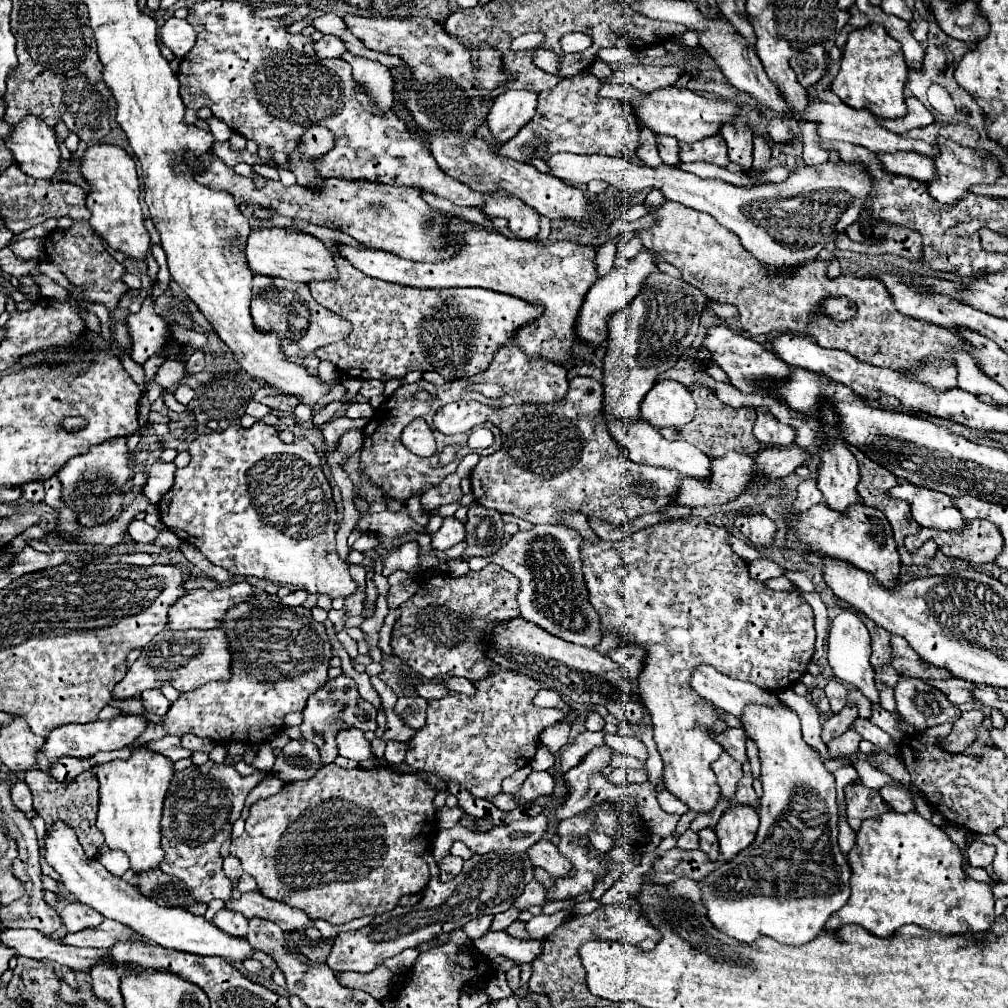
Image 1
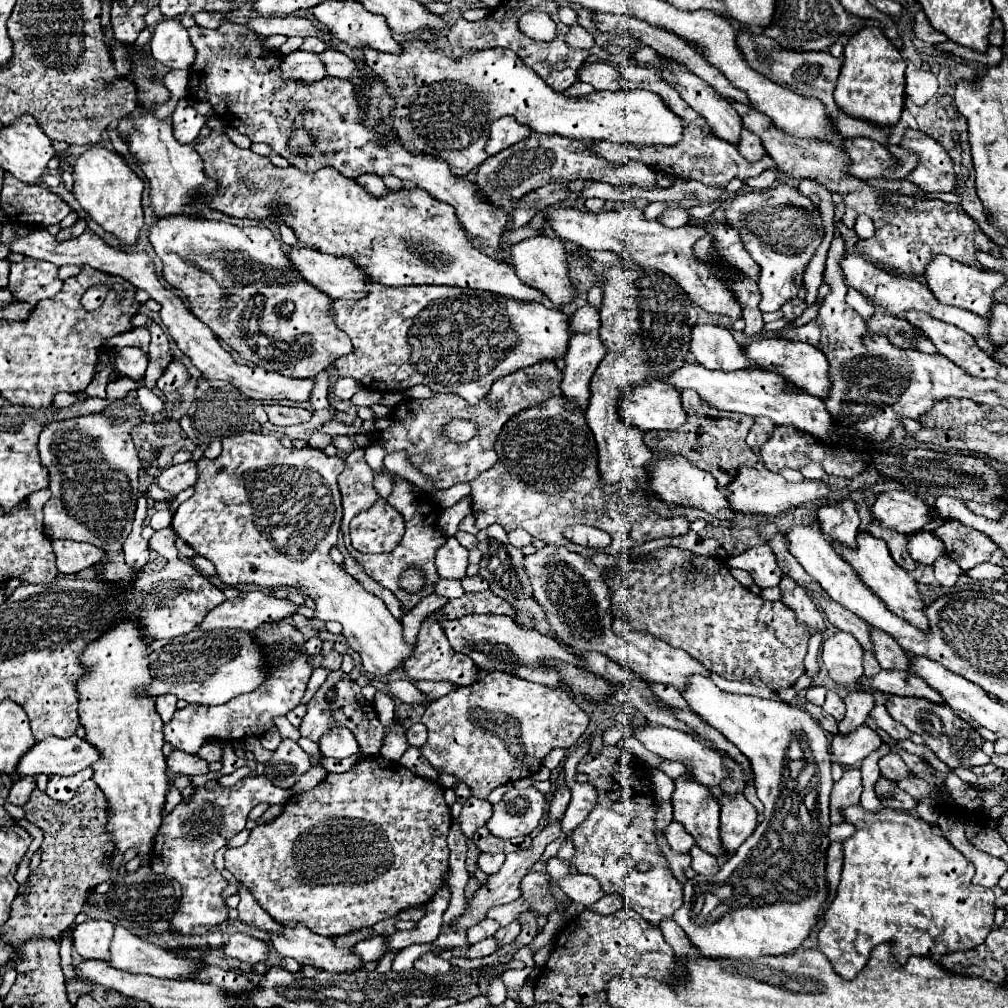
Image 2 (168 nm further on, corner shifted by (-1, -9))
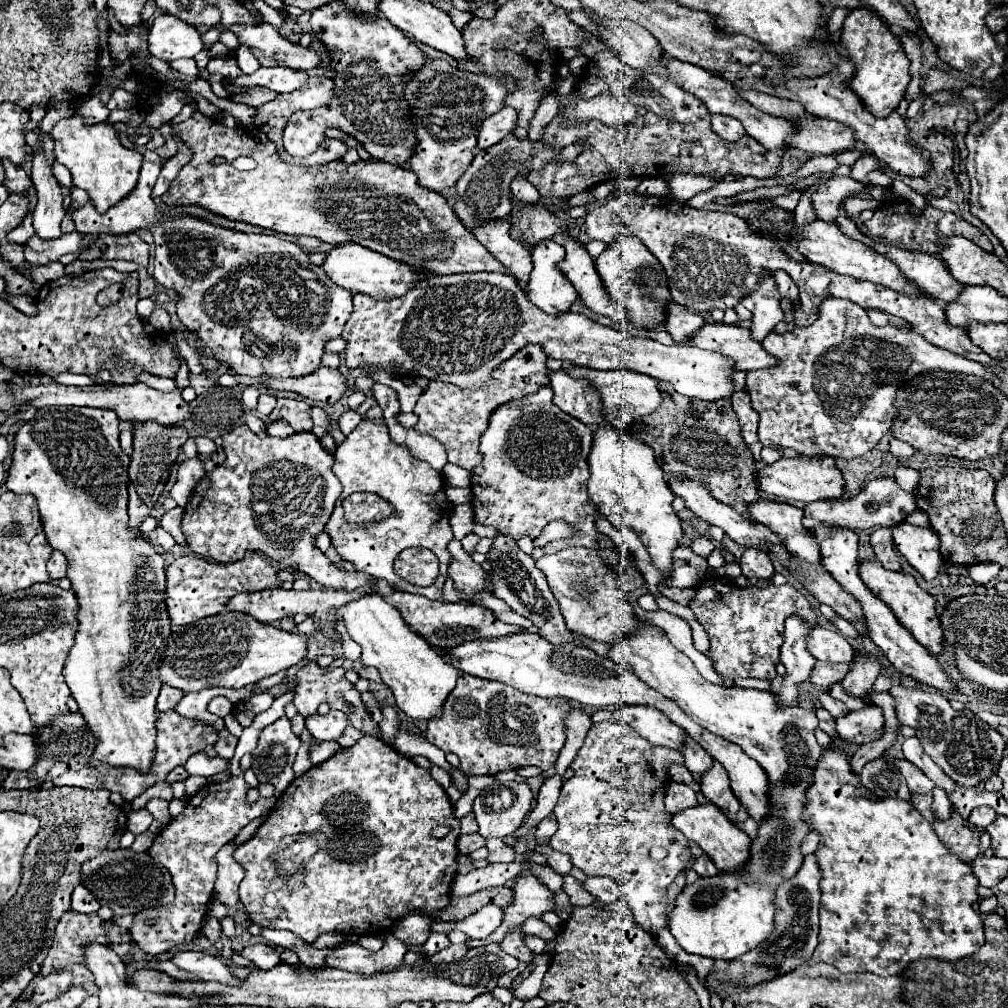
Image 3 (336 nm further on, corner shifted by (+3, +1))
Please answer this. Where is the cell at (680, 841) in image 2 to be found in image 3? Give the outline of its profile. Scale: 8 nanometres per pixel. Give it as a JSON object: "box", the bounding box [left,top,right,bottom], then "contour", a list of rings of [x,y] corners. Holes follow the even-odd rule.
{"box":[665,783,697,813],"contour":[[[669,783],[667,797],[665,797],[667,813],[679,813],[679,811],[693,807],[693,805],[697,805],[697,795],[695,795],[693,789],[689,789],[687,785]]]}

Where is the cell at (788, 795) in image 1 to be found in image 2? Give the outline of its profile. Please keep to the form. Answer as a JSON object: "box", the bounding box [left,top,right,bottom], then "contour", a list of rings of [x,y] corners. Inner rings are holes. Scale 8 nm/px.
{"box":[673,675,833,959],"contour":[[[701,675],[689,679],[689,687],[683,697],[693,713],[723,733],[749,759],[755,773],[757,797],[765,805],[765,819],[757,825],[755,833],[721,865],[717,875],[697,875],[683,883],[683,905],[679,911],[675,911],[673,919],[681,925],[691,945],[695,945],[703,957],[755,959],[759,955],[793,953],[819,923],[829,903],[825,871],[829,847],[827,831],[831,827],[829,797],[833,779],[831,751],[825,731],[815,719],[811,719],[807,711],[799,709],[797,705],[725,693],[711,679]]]}

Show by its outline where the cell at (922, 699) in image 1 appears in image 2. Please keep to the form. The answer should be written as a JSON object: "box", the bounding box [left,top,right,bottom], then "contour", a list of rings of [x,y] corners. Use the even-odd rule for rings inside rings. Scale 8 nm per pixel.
{"box":[885,695,989,769],"contour":[[[889,695],[885,703],[889,715],[903,723],[911,733],[919,733],[925,739],[925,745],[943,761],[949,765],[949,769],[957,767],[957,755],[961,757],[959,763],[963,767],[973,767],[973,765],[985,765],[989,763],[989,755],[981,751],[983,737],[971,729],[967,721],[957,717],[947,705],[937,705],[929,699],[919,699],[919,697],[899,697],[899,695]]]}

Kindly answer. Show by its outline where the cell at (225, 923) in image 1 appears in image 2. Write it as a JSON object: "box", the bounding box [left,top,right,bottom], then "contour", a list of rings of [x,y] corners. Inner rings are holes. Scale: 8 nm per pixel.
{"box":[223,933,269,963],"contour":[[[245,933],[229,935],[229,941],[223,945],[223,949],[225,949],[225,955],[235,957],[235,959],[245,961],[245,963],[265,961],[267,953],[269,953],[267,943],[263,943],[251,935],[245,935]]]}

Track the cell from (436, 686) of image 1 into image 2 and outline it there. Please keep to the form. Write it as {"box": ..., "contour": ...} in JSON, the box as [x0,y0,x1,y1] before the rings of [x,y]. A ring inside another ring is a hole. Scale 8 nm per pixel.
{"box":[387,681,431,705],"contour":[[[393,681],[393,683],[389,683],[387,685],[387,691],[393,695],[393,697],[397,697],[397,699],[401,699],[403,703],[417,703],[417,705],[429,705],[431,701],[427,699],[427,695],[423,695],[411,681]]]}

